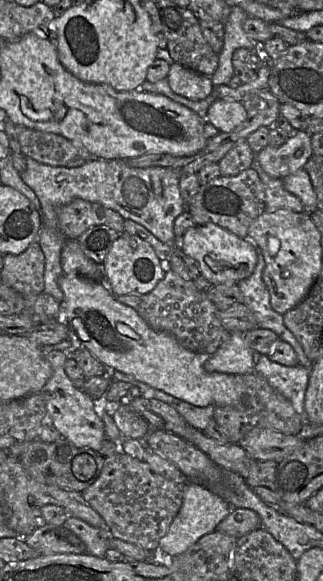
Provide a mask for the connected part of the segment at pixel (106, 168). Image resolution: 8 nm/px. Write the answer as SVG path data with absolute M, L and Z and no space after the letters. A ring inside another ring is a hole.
M25 157L25 164L26 170L23 173L20 173L20 177L37 195L43 213L43 223L41 216L41 230L37 242L45 257L44 292L52 295L59 302L62 302L64 296L58 285L58 280L63 274L60 258L66 237L59 227L57 210L59 207L71 202L73 199L80 198L89 202L98 203L106 208L116 211L124 220L129 219L142 225L161 242L176 242L173 231L174 220L186 210L186 204L183 202L179 191L180 175L172 169L165 167L134 168L130 167L124 159L95 159L79 167L66 168L49 166L37 162L30 157Z

